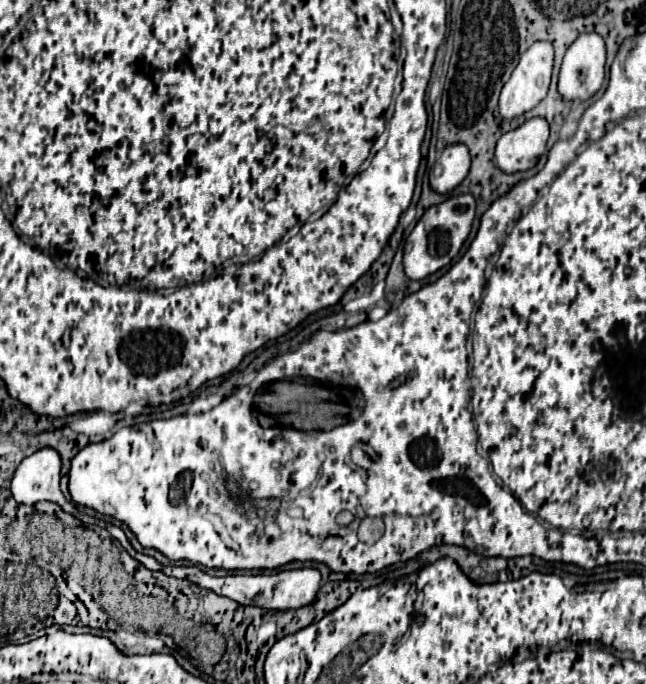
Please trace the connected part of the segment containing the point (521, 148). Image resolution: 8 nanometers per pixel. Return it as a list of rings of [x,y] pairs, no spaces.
[[[534,116],[518,128],[500,136],[496,144],[496,164],[504,172],[528,170],[544,154],[548,142],[548,122],[542,116]]]

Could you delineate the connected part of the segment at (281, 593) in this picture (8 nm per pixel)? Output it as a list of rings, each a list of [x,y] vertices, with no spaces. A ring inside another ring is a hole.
[[[106,524],[108,532],[128,550],[128,554],[132,558],[136,558],[140,564],[144,564],[148,570],[162,570],[164,574],[172,576],[172,578],[186,578],[202,588],[208,588],[220,596],[226,596],[226,598],[232,598],[240,604],[252,604],[252,606],[260,606],[260,608],[268,608],[268,610],[294,610],[294,608],[300,608],[300,606],[306,606],[310,602],[314,602],[316,598],[316,592],[320,588],[320,572],[314,570],[314,568],[296,568],[296,570],[282,570],[282,572],[274,572],[274,574],[256,574],[256,576],[246,576],[246,574],[228,574],[224,578],[218,578],[218,576],[208,576],[206,572],[202,572],[200,568],[196,566],[162,566],[158,560],[154,560],[152,556],[146,556],[146,554],[140,554],[132,548],[132,544],[128,542],[126,534],[112,526],[112,524]]]

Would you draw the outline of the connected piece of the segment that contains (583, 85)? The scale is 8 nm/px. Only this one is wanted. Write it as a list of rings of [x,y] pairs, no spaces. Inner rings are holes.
[[[596,32],[580,34],[568,48],[560,78],[558,92],[564,100],[586,100],[596,94],[604,82],[606,44]]]

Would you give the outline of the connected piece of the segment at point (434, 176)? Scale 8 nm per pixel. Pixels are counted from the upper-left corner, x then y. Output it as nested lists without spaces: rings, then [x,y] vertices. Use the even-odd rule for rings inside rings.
[[[450,144],[442,150],[440,158],[430,170],[430,186],[444,194],[458,186],[470,170],[470,152],[466,144]]]

